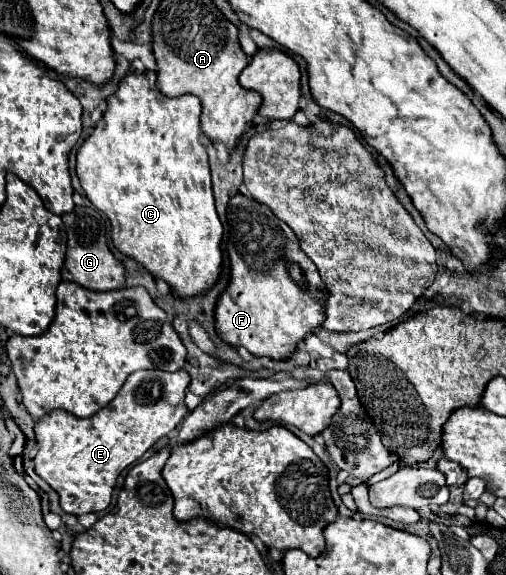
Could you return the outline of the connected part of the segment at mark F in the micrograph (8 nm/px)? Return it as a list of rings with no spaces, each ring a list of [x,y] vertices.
[[[238,193],[238,195],[234,195],[234,197],[230,199],[228,213],[232,215],[232,217],[228,217],[228,221],[230,221],[230,225],[232,225],[232,233],[230,233],[230,237],[228,237],[228,255],[230,255],[232,271],[230,271],[230,285],[228,285],[228,289],[226,289],[226,291],[220,295],[220,299],[218,299],[218,307],[216,307],[216,331],[218,331],[220,339],[226,341],[228,345],[232,345],[232,347],[240,347],[240,345],[242,345],[244,349],[248,349],[248,351],[250,351],[252,355],[256,355],[256,357],[288,359],[288,357],[296,351],[298,343],[302,343],[302,341],[306,339],[306,335],[314,333],[314,331],[322,325],[322,321],[324,321],[324,317],[326,317],[326,315],[324,315],[324,305],[322,305],[322,301],[326,301],[326,289],[322,289],[322,279],[320,279],[320,275],[318,275],[318,269],[316,269],[316,265],[310,261],[310,257],[306,257],[304,251],[300,249],[294,231],[292,231],[286,223],[282,223],[266,205],[256,203],[256,201],[250,201],[250,199],[246,199],[244,195]]]

